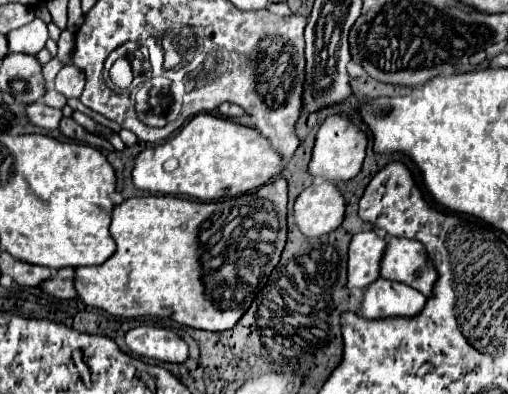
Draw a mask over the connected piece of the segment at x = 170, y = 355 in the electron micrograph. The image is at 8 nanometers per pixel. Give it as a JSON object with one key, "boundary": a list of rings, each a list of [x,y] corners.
{"boundary":[[[142,325],[126,333],[126,345],[130,351],[168,363],[184,363],[188,359],[188,345],[170,329]]]}

